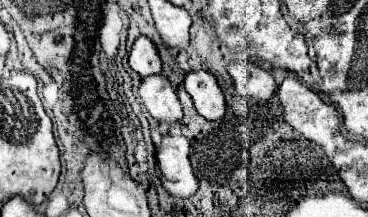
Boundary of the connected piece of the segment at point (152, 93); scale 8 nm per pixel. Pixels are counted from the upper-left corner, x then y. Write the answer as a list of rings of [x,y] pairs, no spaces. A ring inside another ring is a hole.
[[[163,75],[143,77],[141,87],[139,87],[139,95],[141,95],[145,109],[149,111],[149,115],[155,121],[159,121],[159,123],[181,121],[181,117],[183,117],[181,103],[179,103],[171,83]]]

